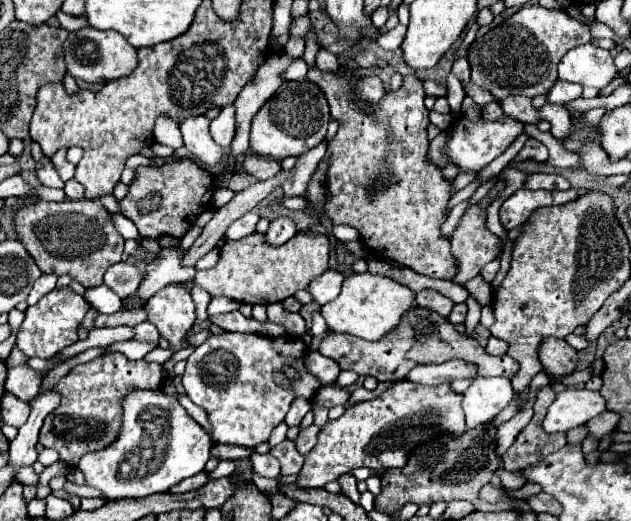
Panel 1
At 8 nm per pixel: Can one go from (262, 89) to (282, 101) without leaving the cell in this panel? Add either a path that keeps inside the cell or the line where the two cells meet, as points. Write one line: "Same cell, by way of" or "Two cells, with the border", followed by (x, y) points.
Two cells, with the border (250, 150), (250, 129), (253, 118), (265, 105), (265, 102), (268, 102), (269, 98), (276, 94), (277, 88), (284, 81)

